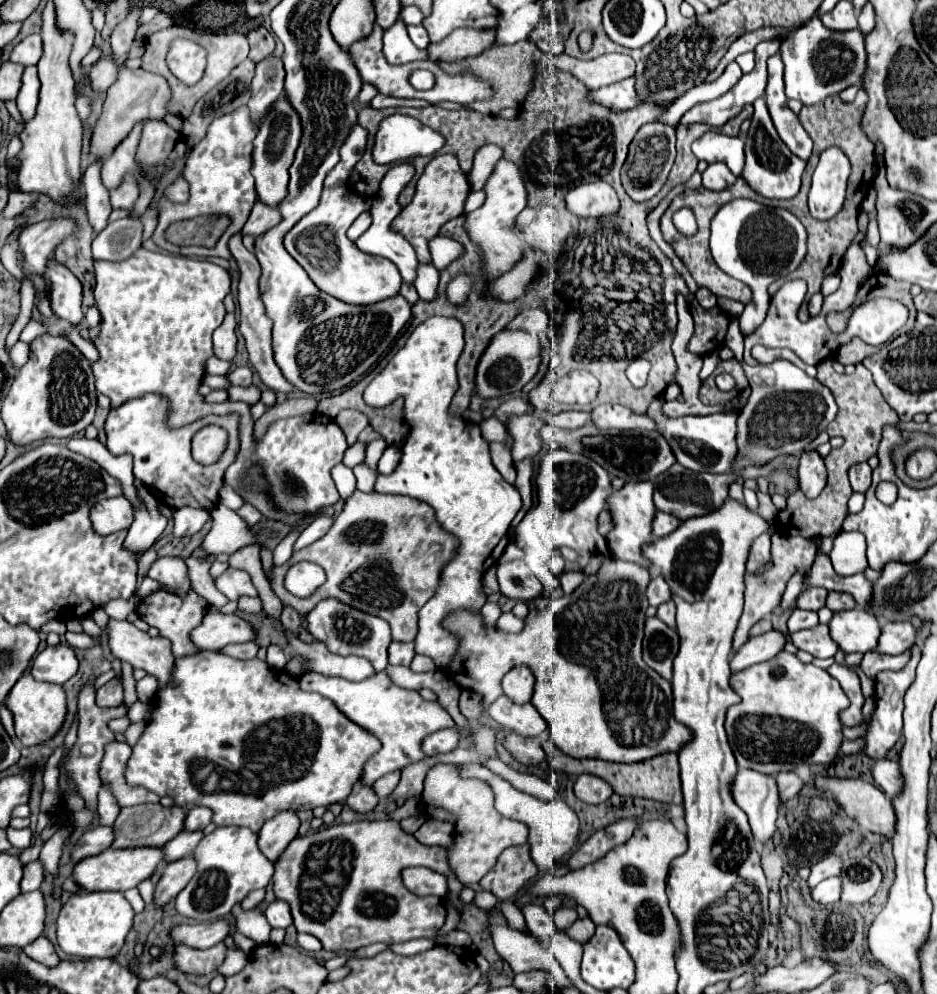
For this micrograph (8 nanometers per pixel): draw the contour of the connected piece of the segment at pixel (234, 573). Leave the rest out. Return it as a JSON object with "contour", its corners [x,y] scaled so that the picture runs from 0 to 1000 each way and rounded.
{"contour":[[[243,571],[237,579],[231,581],[231,592],[248,606],[252,606],[256,600],[275,600],[267,577],[263,573],[254,573],[254,571]]]}

